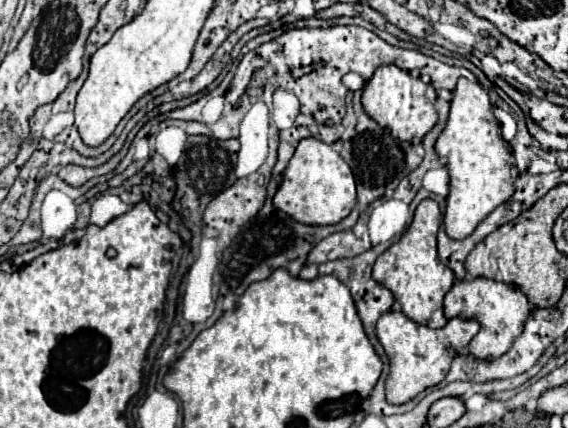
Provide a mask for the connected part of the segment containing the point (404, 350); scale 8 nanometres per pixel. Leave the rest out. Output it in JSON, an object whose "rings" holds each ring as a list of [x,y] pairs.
{"rings":[[[390,310],[378,318],[376,324],[376,336],[380,344],[386,350],[386,356],[390,360],[390,374],[386,380],[386,398],[390,404],[404,404],[412,398],[416,398],[420,392],[424,392],[430,386],[440,384],[454,360],[454,356],[470,344],[470,340],[478,334],[480,324],[476,318],[464,320],[464,318],[452,318],[448,324],[440,330],[432,330],[424,324],[412,322],[402,312]]]}

